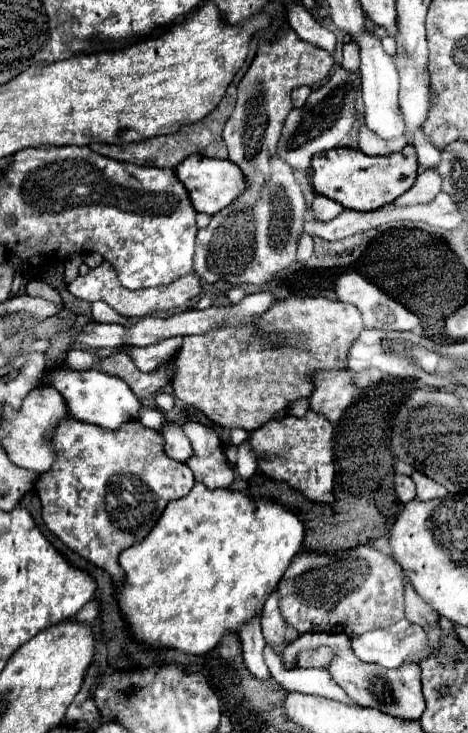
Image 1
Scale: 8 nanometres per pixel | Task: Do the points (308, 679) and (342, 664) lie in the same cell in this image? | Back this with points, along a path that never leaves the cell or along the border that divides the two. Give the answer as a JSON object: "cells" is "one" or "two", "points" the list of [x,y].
{"cells":"two","points":[[329,669],[332,678],[346,691],[346,694],[350,696],[350,698],[353,698],[357,702],[357,705]]}

